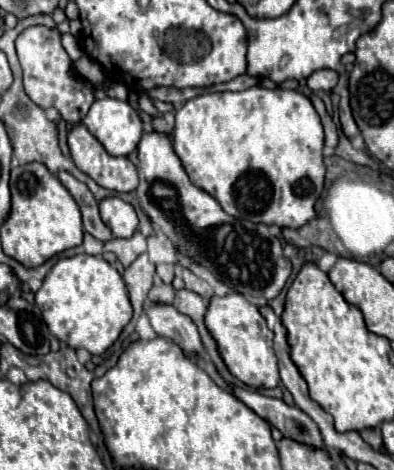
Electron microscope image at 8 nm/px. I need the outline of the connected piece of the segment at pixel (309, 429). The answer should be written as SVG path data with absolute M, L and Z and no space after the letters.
M234 388L234 396L242 400L250 410L254 410L260 418L276 426L284 436L312 446L324 446L318 426L300 408L288 406L284 400L270 398L246 388Z

